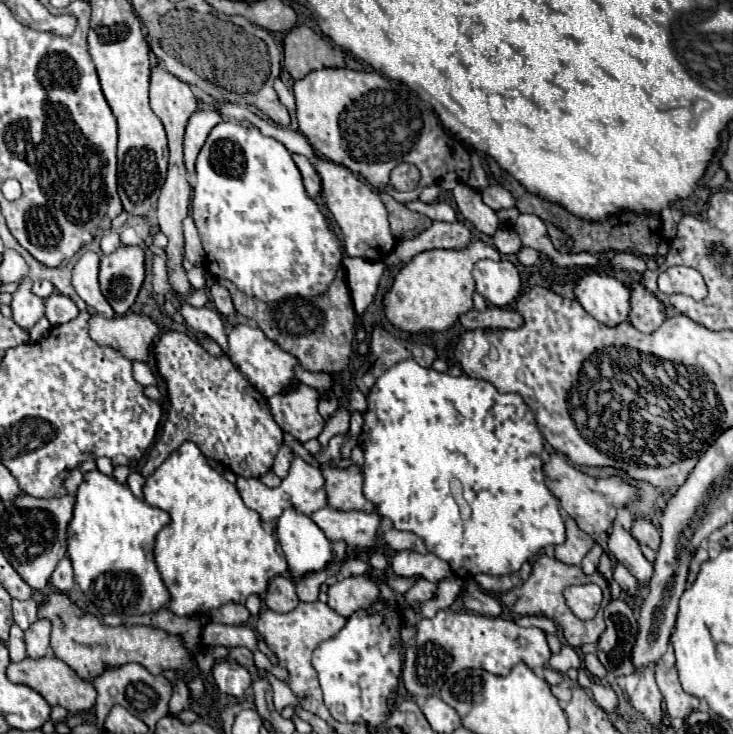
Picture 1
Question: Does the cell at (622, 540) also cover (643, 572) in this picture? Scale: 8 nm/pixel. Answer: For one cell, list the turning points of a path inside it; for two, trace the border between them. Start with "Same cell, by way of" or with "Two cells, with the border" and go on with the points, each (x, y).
Same cell, by way of (629, 556)

